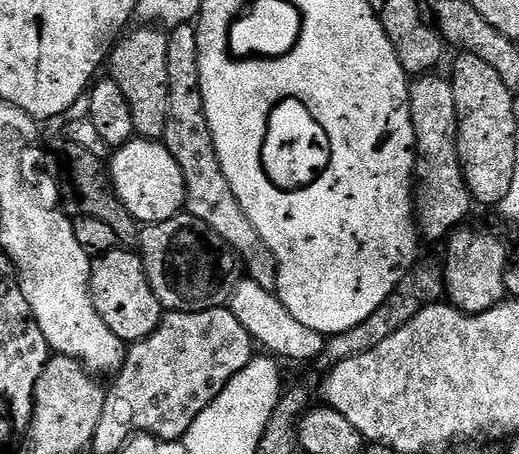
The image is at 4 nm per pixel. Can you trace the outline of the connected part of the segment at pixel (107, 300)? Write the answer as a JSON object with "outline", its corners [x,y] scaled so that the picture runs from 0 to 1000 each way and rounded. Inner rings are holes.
{"outline":[[[220,548],[189,559],[177,584],[171,643],[183,689],[198,698],[198,716],[243,760],[281,747],[310,711],[314,678],[283,619],[270,559],[256,548]]]}

